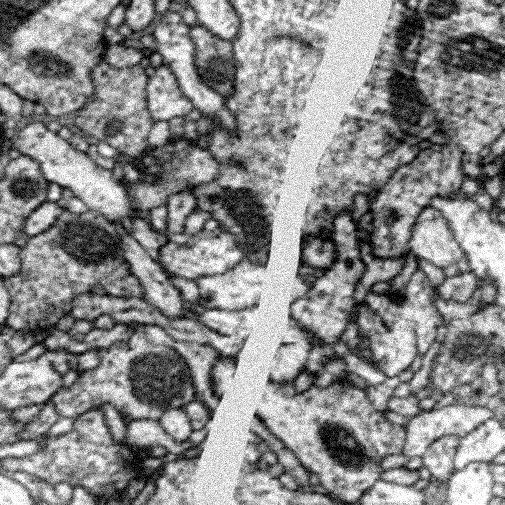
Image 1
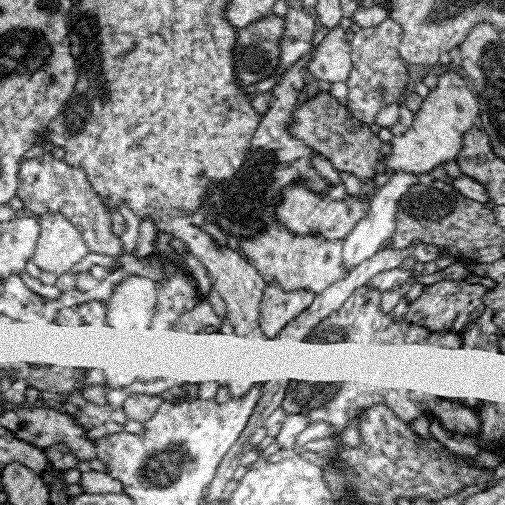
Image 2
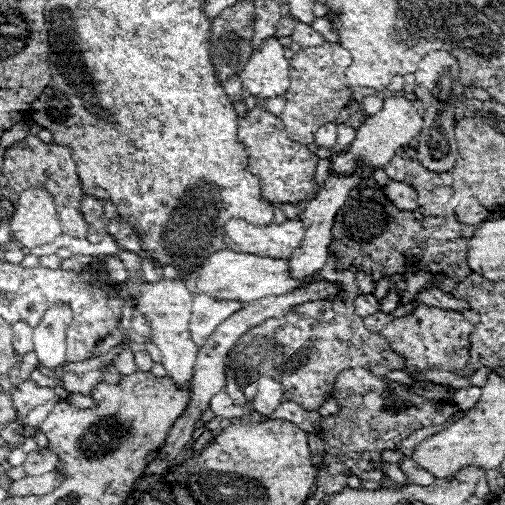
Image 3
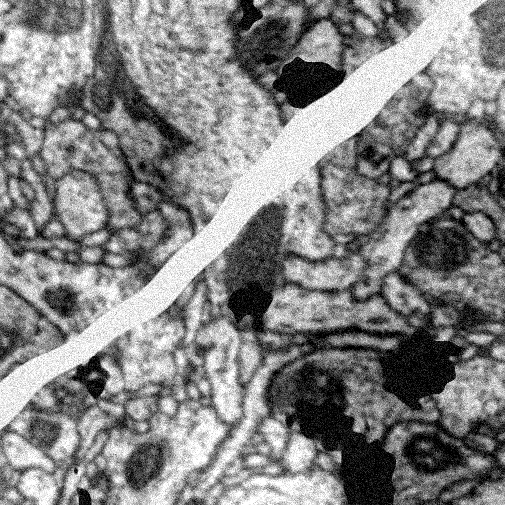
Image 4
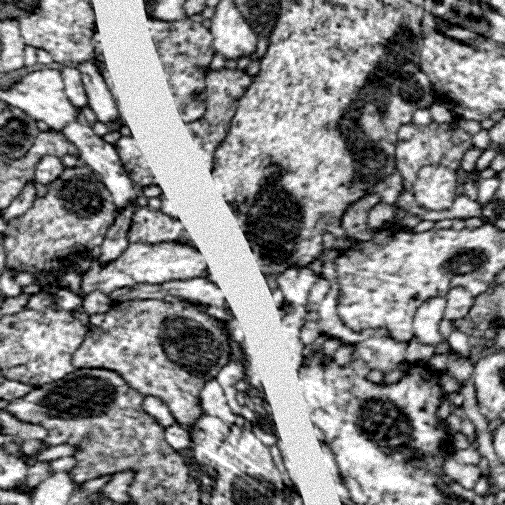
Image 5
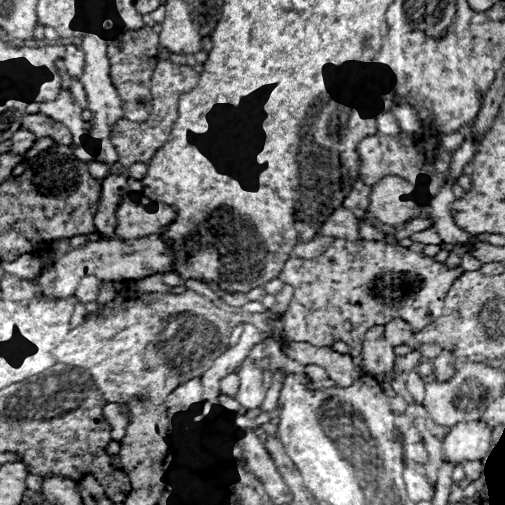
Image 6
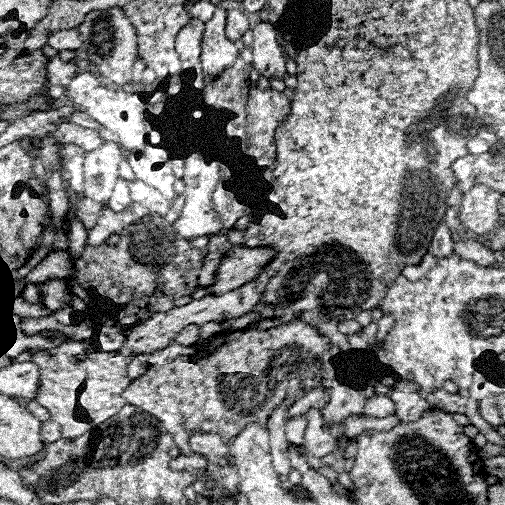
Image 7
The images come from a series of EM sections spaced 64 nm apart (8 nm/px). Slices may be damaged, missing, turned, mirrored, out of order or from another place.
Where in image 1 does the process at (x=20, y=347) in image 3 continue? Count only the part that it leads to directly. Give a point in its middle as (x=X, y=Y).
(x=425, y=336)

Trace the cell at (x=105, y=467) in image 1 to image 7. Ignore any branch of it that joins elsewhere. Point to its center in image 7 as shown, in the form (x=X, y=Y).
(x=129, y=458)

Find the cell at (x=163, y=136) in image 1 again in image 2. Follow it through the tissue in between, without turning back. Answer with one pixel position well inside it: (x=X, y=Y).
(x=340, y=89)

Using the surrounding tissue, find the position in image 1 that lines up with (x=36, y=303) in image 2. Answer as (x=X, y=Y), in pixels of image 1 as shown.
(x=469, y=295)

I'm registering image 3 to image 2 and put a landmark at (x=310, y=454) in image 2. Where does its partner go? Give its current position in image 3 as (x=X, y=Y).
(x=292, y=418)

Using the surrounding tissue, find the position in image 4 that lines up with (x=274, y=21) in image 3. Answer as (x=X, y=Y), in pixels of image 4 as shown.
(x=329, y=8)

